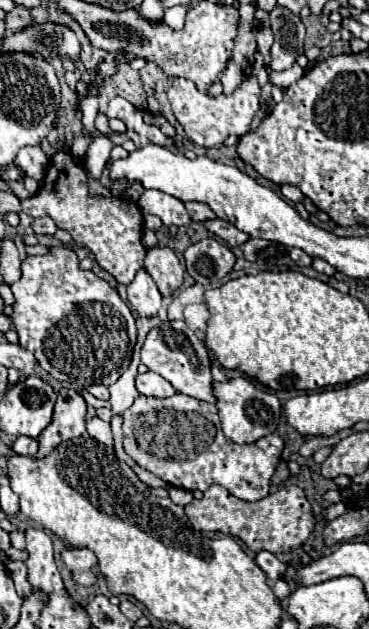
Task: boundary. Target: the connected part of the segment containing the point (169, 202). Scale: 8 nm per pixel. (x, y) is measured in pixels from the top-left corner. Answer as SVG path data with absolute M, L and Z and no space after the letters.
M144 191L142 197L138 199L138 205L144 213L158 215L164 225L182 227L182 225L190 223L190 215L188 215L184 203L162 191Z

